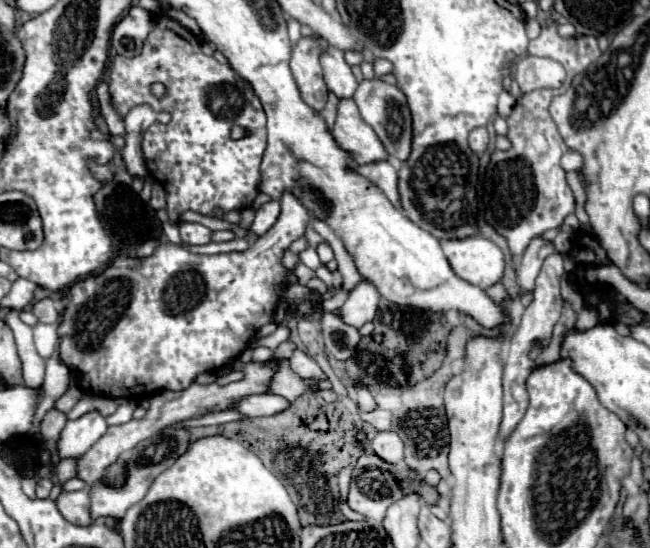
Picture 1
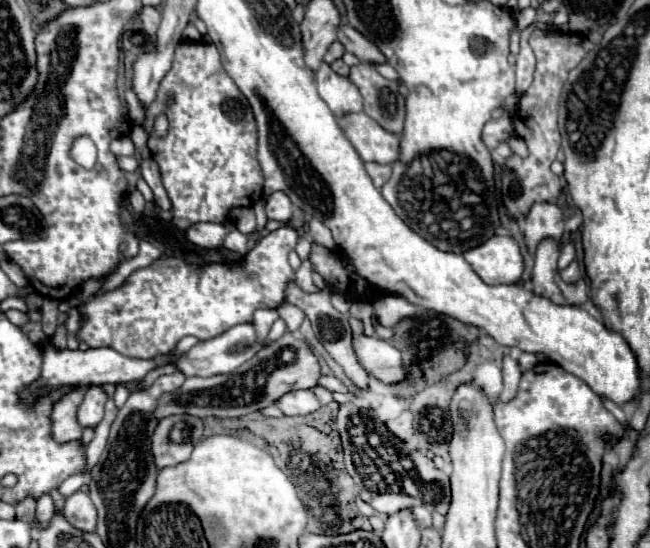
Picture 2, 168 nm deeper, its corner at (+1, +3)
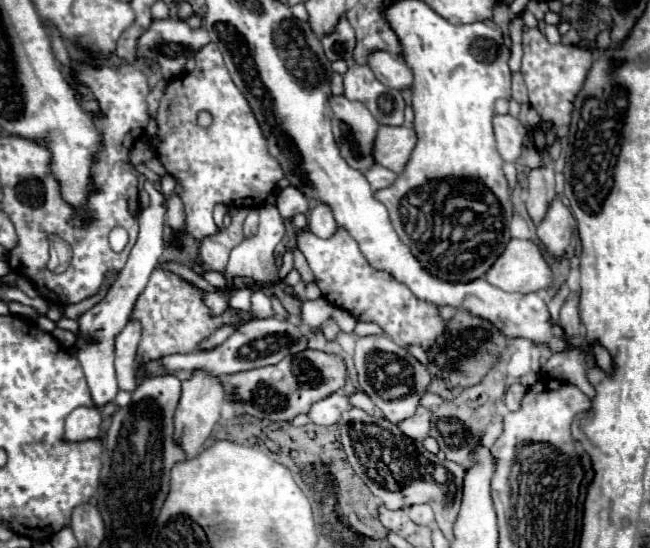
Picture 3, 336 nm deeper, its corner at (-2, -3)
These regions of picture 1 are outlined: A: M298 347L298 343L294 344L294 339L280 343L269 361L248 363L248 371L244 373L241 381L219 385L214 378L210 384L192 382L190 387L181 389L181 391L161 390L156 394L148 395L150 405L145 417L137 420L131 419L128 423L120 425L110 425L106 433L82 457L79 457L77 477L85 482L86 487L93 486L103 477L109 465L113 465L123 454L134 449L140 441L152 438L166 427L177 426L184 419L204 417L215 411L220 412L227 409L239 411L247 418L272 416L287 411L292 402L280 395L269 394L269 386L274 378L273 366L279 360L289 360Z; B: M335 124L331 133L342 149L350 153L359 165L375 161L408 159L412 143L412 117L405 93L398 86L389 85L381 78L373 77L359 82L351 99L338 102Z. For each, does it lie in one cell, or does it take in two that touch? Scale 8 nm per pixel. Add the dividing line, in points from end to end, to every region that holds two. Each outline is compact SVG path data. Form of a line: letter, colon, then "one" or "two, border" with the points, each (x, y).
A: two, border (268, 392), (246, 396), (233, 408)
B: two, border (353, 98), (352, 100), (361, 118), (375, 132), (390, 159)

